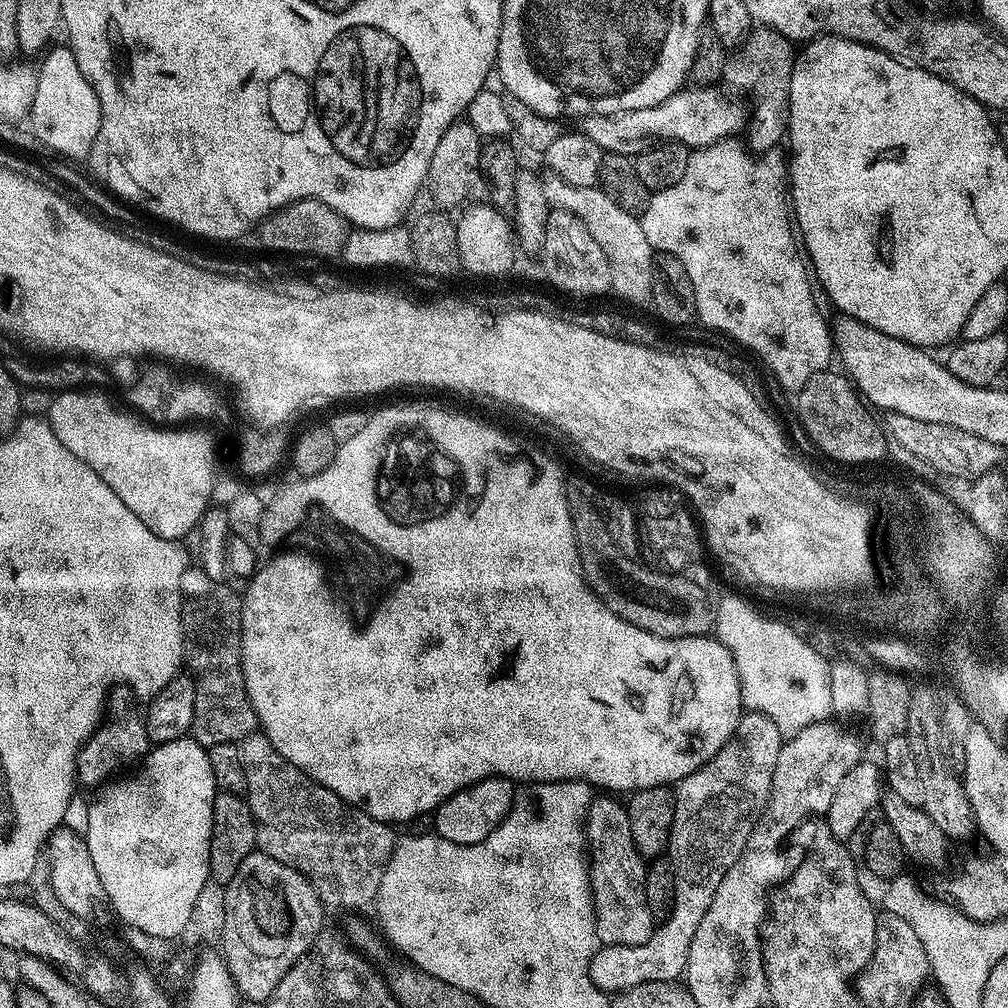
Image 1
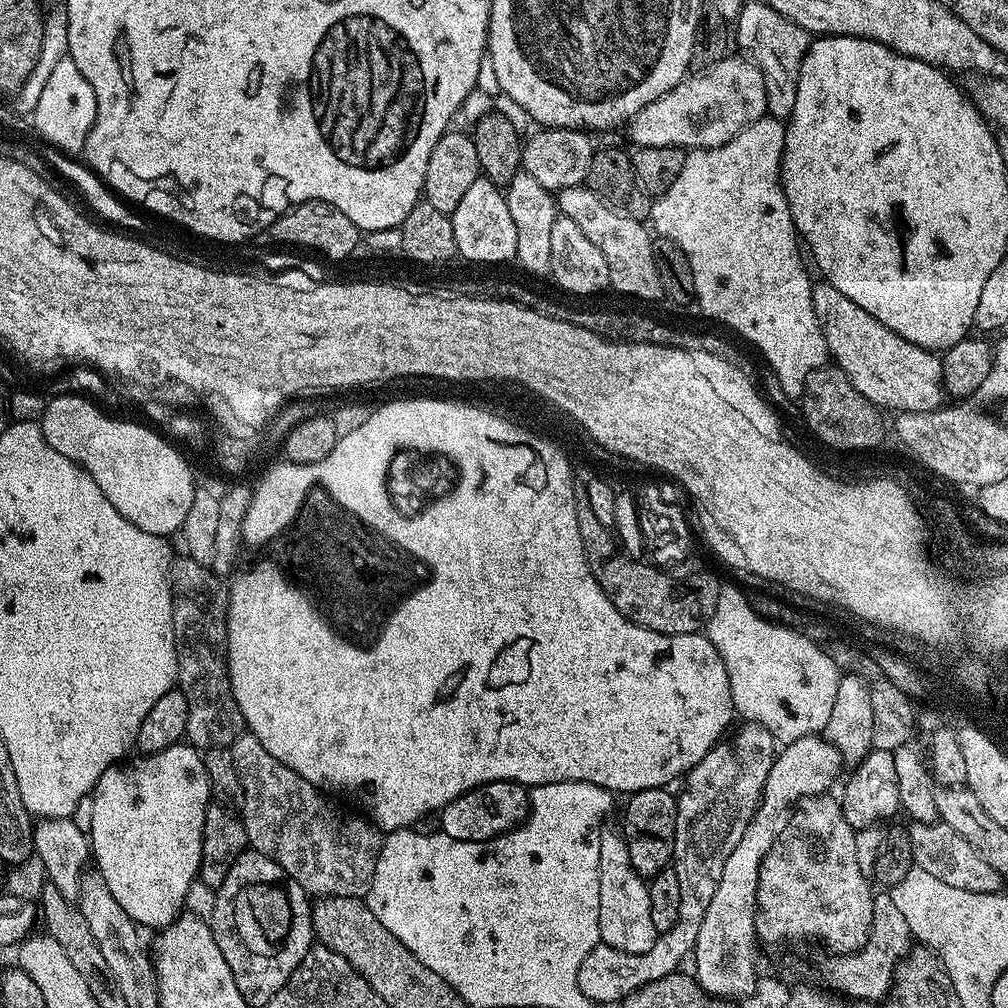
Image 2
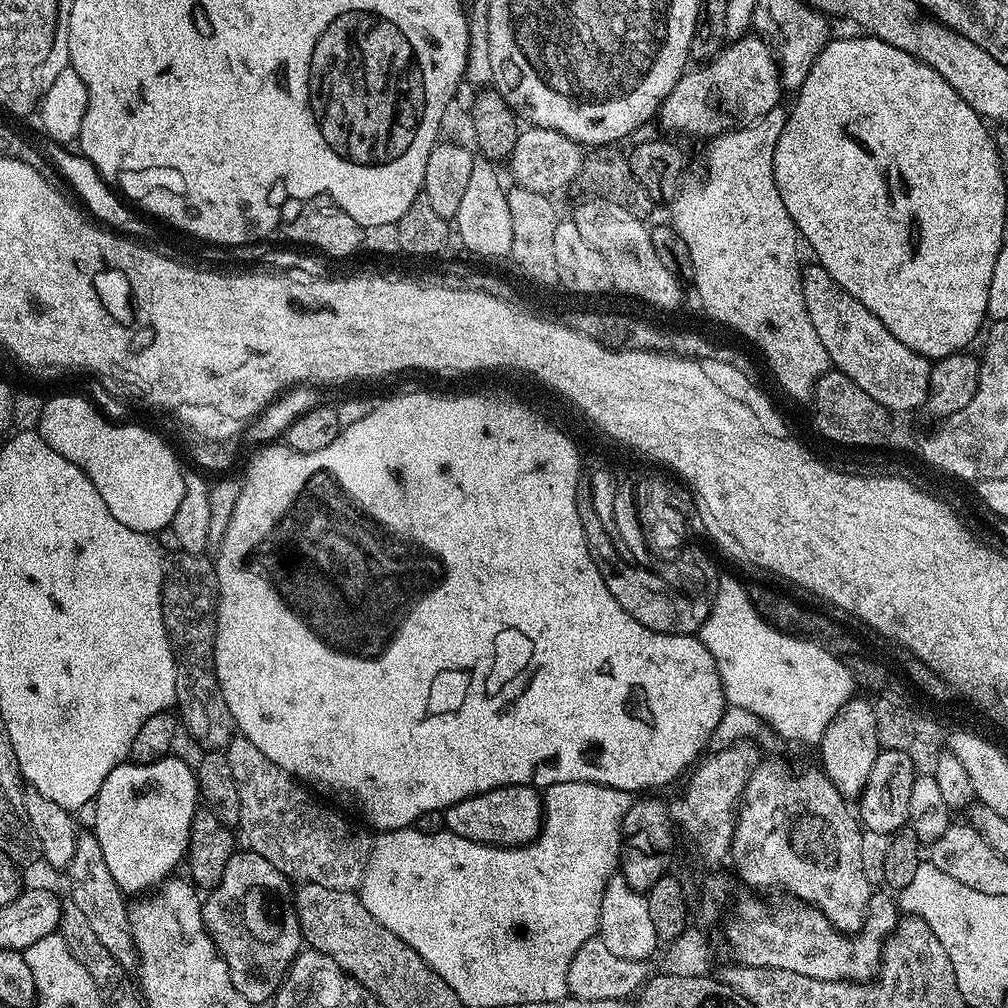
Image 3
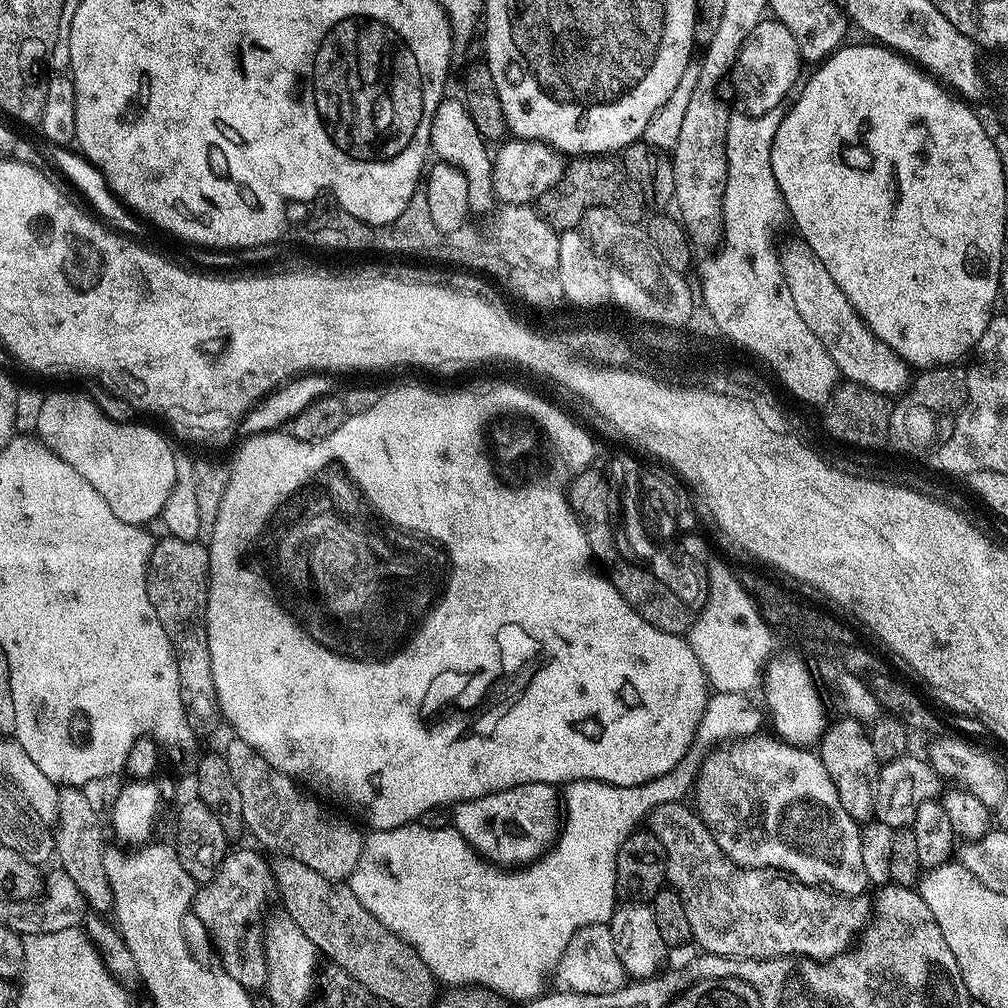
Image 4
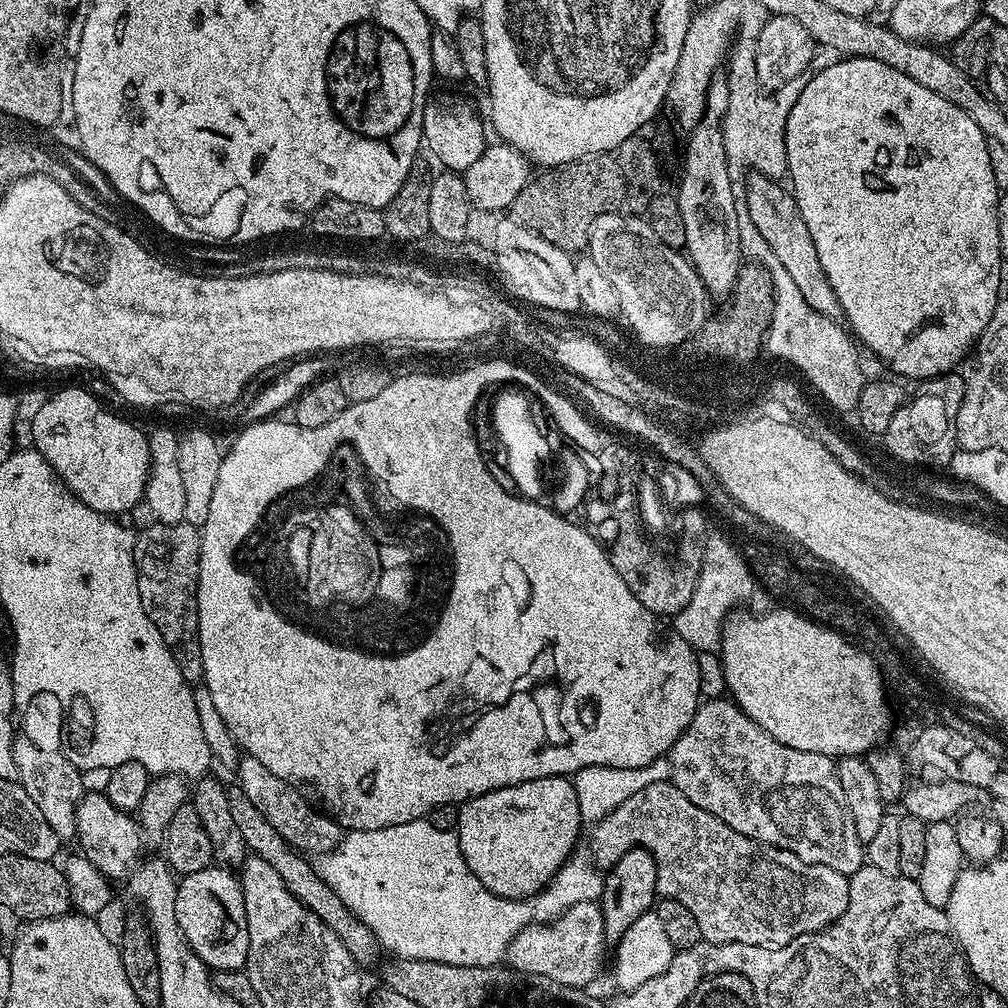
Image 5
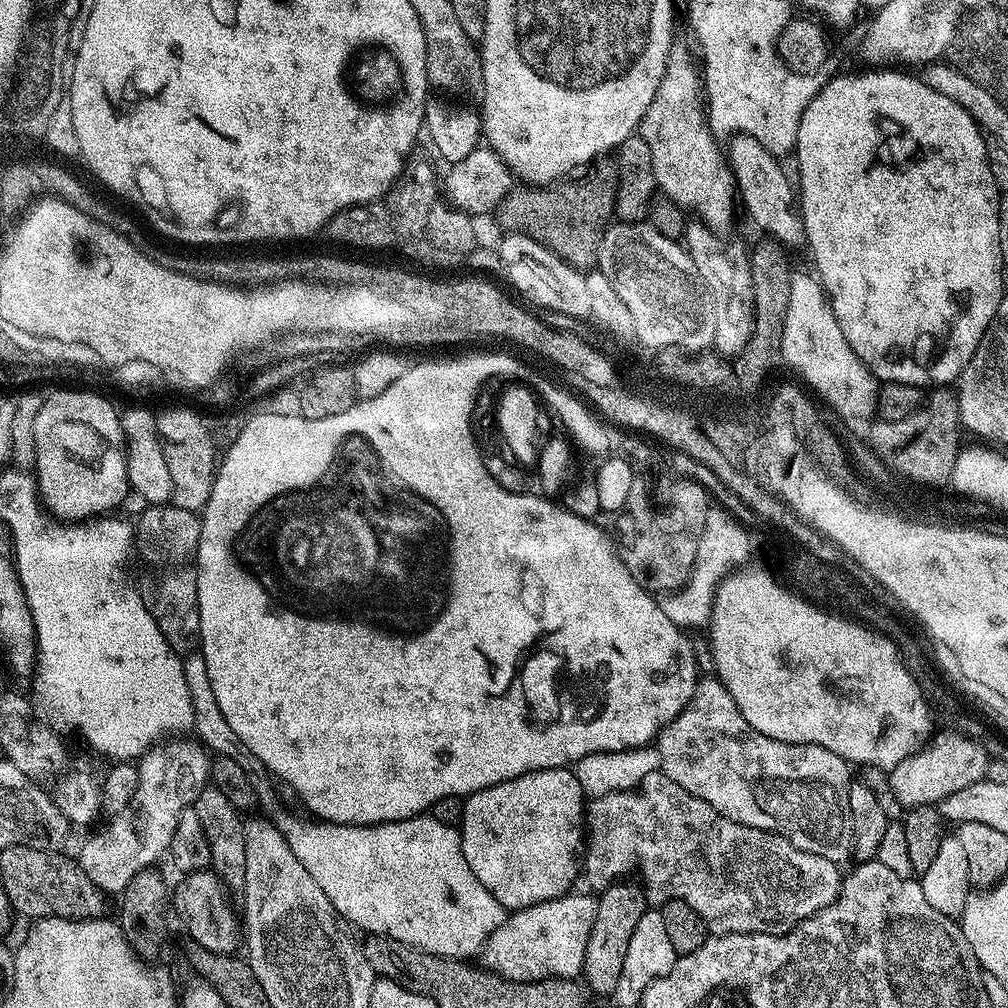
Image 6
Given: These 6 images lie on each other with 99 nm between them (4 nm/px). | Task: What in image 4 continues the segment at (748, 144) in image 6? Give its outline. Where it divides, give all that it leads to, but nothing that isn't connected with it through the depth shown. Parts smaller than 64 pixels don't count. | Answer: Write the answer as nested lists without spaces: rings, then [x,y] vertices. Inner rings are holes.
[[[801,238],[786,241],[778,255],[780,269],[786,278],[786,286],[790,286],[790,298],[794,298],[798,314],[802,314],[806,324],[827,345],[843,379],[879,391],[889,398],[903,393],[910,384],[910,365],[865,326],[850,298],[846,298],[838,282],[830,278],[830,270],[822,266],[822,258],[818,258],[818,254],[814,254],[814,250]]]

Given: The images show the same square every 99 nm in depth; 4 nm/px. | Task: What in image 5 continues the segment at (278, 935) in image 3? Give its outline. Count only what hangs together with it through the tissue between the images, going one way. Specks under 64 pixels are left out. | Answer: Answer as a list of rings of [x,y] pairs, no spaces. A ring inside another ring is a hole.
[[[213,866],[206,870],[198,870],[194,874],[180,876],[176,886],[176,893],[174,894],[174,918],[176,919],[176,924],[180,928],[180,933],[186,938],[188,947],[194,950],[194,954],[198,954],[200,961],[202,961],[202,963],[213,973],[239,972],[247,965],[248,951],[250,950],[250,930],[246,926],[246,902],[244,901],[244,891],[240,885],[240,877],[231,867]]]

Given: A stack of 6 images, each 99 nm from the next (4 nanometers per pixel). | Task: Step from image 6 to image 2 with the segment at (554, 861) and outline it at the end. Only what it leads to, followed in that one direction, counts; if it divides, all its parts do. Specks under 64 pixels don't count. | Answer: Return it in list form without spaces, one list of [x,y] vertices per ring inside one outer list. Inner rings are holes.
[[[499,780],[471,788],[440,809],[440,831],[455,840],[493,840],[516,827],[528,815],[529,789],[513,780]]]

